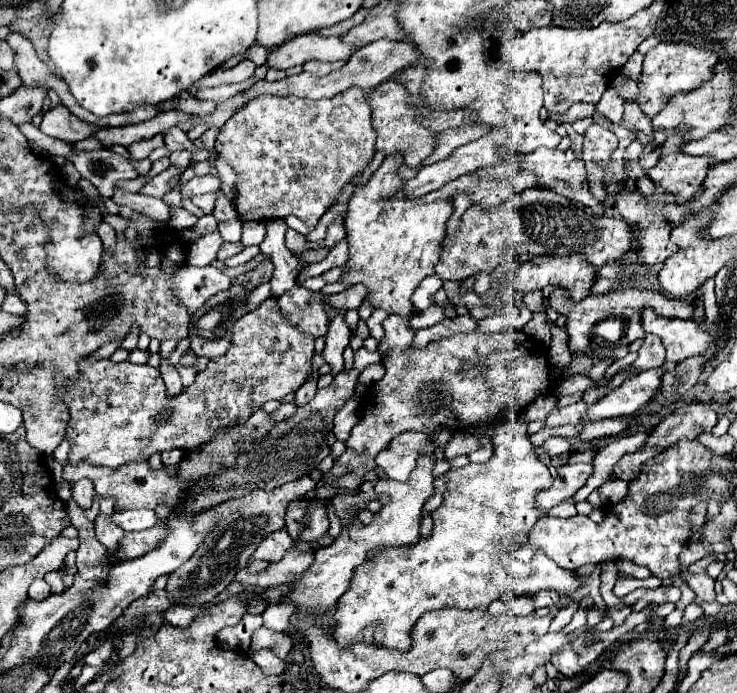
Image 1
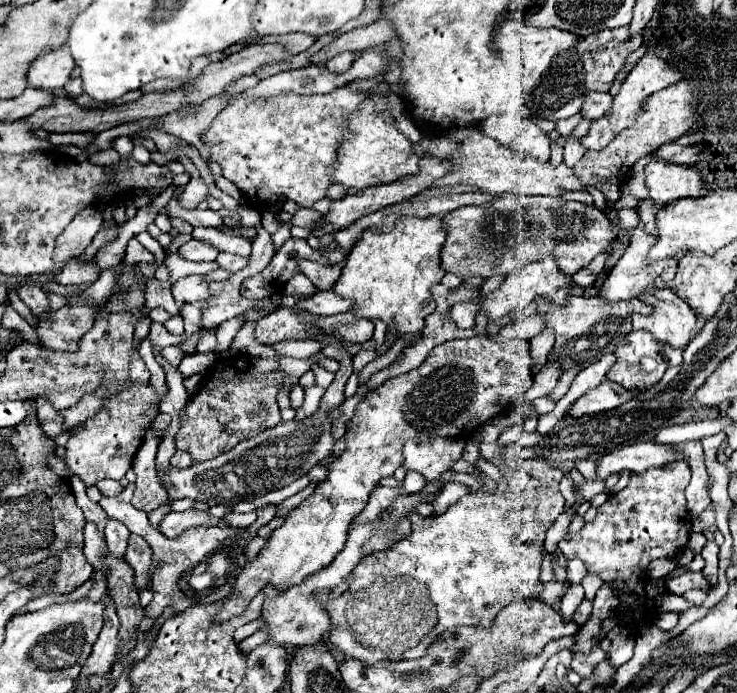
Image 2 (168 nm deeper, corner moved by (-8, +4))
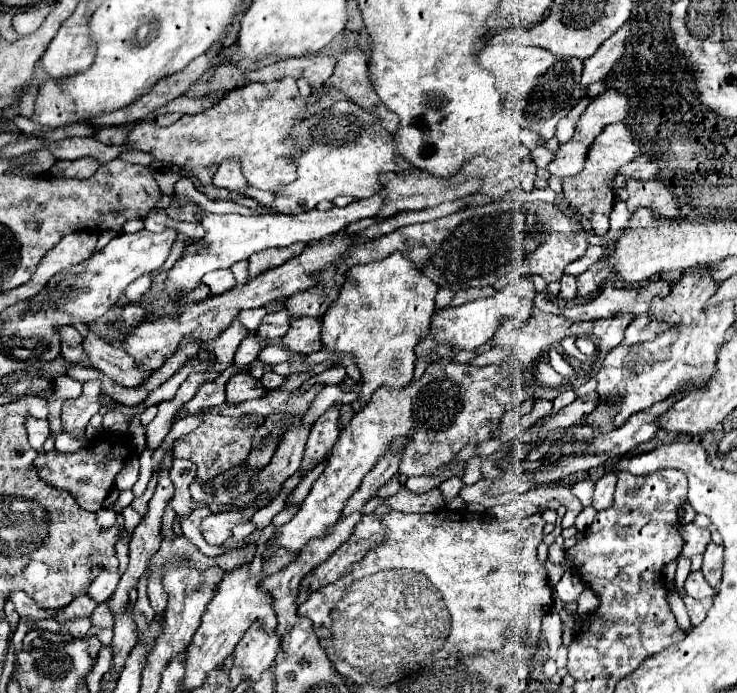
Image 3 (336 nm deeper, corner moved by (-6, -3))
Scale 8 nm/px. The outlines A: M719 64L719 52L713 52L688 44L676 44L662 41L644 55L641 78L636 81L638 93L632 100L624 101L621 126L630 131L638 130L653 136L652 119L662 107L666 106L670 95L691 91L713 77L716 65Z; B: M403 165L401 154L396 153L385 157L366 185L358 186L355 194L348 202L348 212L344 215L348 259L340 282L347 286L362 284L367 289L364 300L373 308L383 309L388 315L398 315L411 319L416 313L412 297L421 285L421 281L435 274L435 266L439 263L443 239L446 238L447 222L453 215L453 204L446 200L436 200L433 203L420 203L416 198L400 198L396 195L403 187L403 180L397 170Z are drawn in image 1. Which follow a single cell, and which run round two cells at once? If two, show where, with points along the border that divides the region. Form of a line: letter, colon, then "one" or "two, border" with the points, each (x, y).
A: two, border (632, 101), (640, 110), (651, 119)
B: one

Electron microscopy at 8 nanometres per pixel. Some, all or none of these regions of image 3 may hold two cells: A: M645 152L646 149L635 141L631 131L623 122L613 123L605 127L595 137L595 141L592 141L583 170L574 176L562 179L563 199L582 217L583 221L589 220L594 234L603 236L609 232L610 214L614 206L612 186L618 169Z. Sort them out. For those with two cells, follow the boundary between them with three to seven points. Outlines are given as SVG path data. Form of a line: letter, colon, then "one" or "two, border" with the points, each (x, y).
A: one

